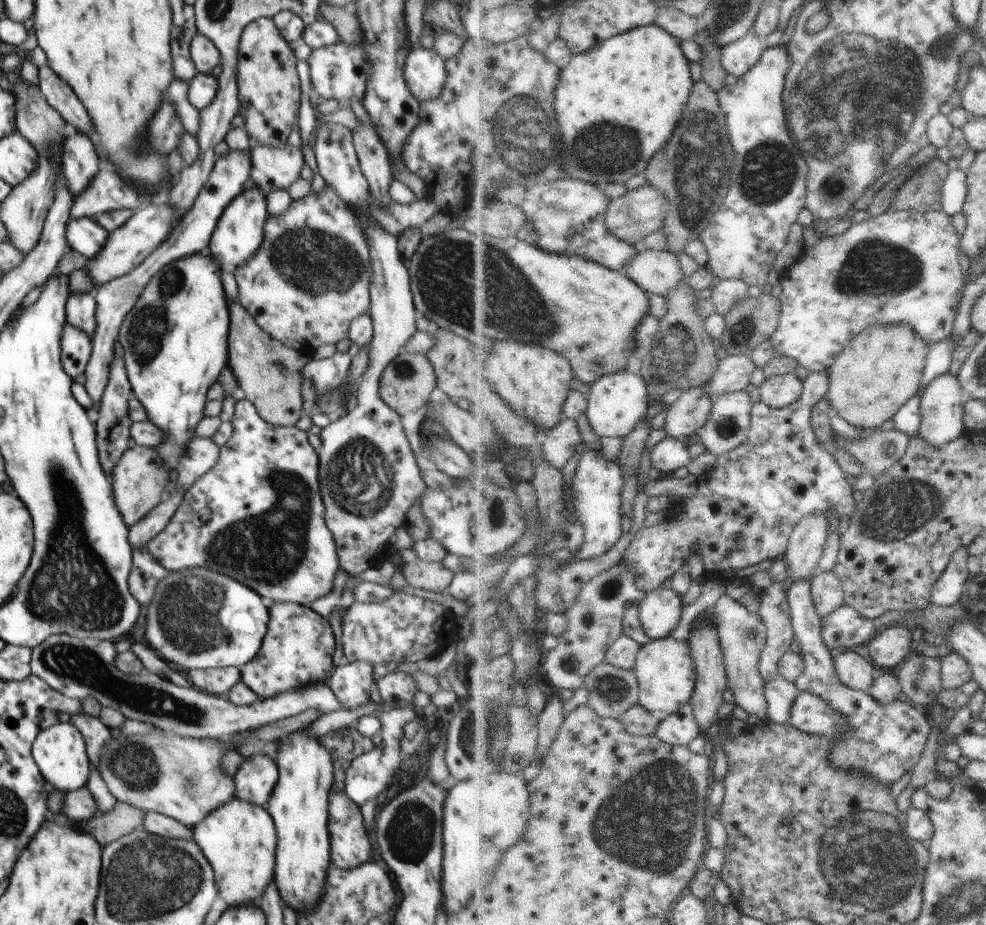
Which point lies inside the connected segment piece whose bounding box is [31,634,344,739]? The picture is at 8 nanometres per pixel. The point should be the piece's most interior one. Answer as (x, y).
(80, 668)

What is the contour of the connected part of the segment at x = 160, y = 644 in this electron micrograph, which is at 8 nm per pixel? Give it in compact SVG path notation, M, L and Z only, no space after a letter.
M190 568L169 572L169 576L156 586L146 616L145 638L164 660L182 672L216 667L239 668L258 654L269 620L269 604L252 588L207 568Z

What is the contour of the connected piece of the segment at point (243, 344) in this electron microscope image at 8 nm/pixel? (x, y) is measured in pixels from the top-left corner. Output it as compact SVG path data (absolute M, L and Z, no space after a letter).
M228 301L230 308L230 332L228 365L242 388L245 398L258 411L260 418L270 424L294 426L303 415L301 394L302 369L311 356L296 351L262 330L250 313L240 303Z

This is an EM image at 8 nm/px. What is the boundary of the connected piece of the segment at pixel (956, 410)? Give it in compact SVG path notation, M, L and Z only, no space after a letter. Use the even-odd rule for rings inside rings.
M946 372L935 378L921 393L921 425L917 436L924 438L934 448L940 448L940 446L958 439L966 431L964 418L962 418L965 400L964 392L955 376Z

